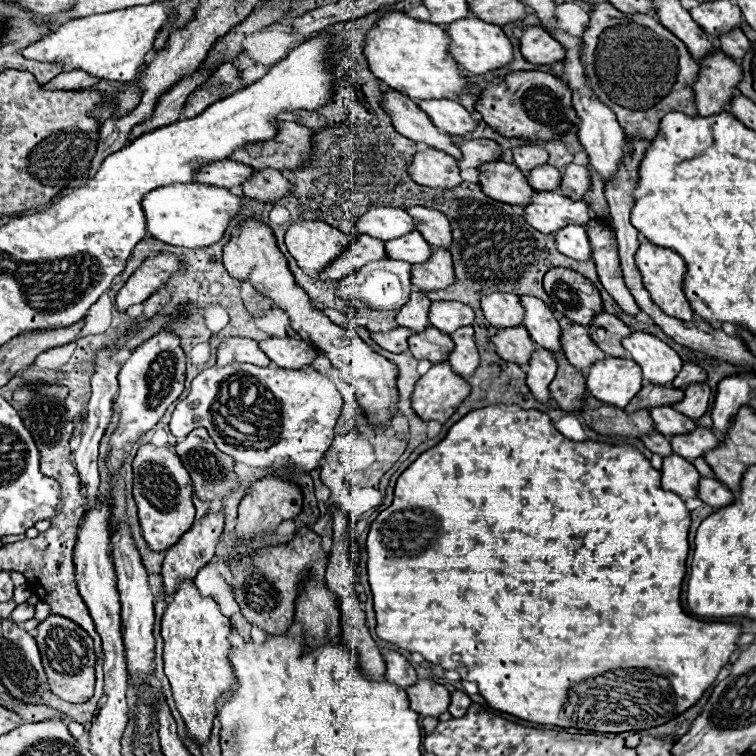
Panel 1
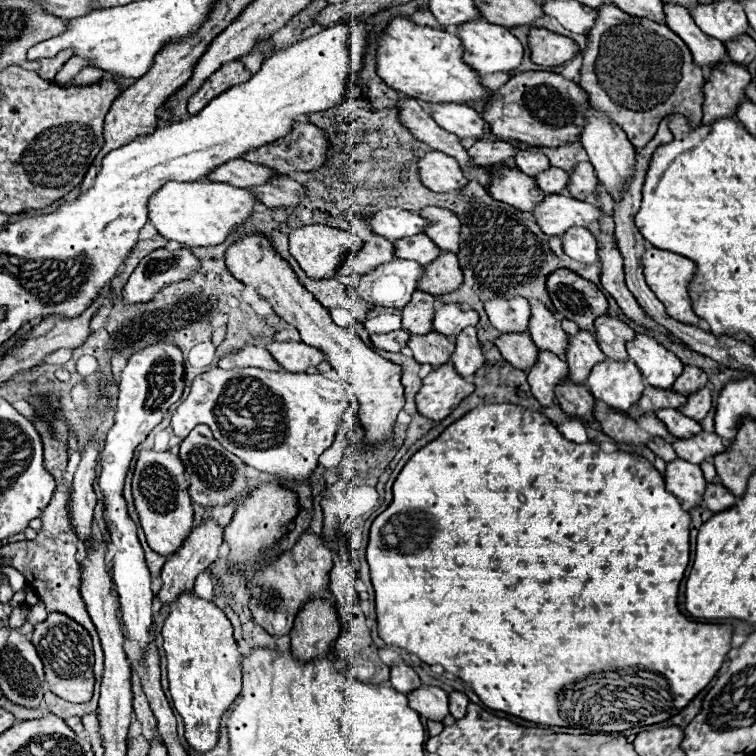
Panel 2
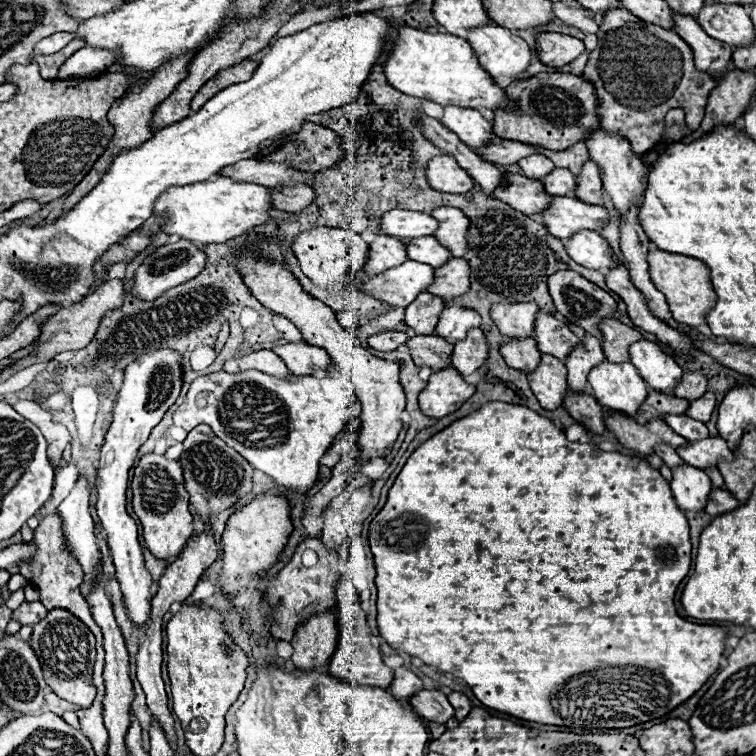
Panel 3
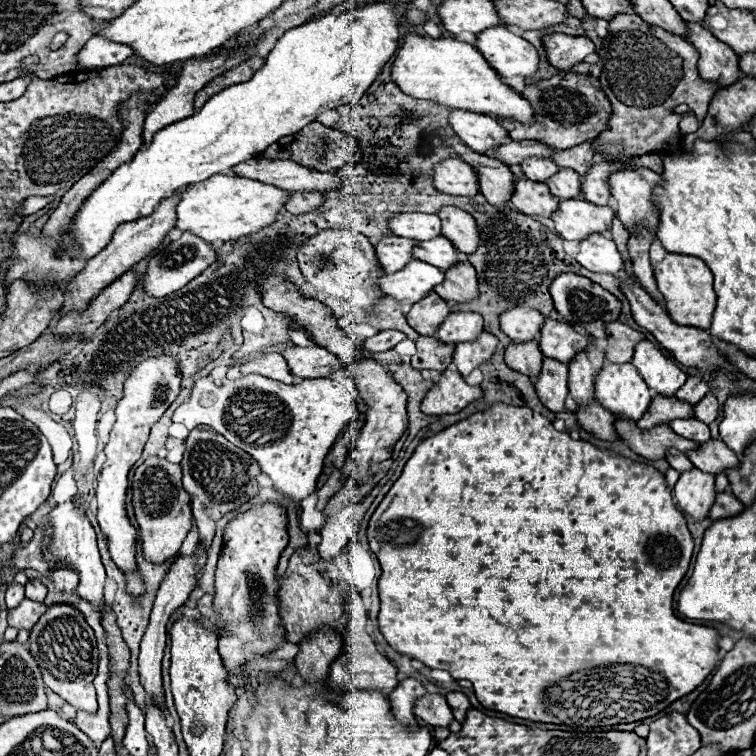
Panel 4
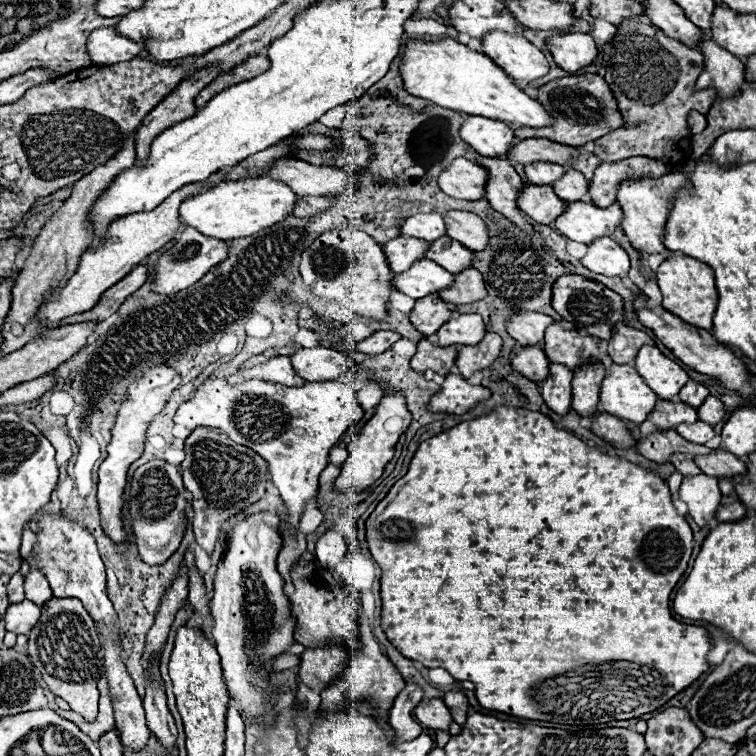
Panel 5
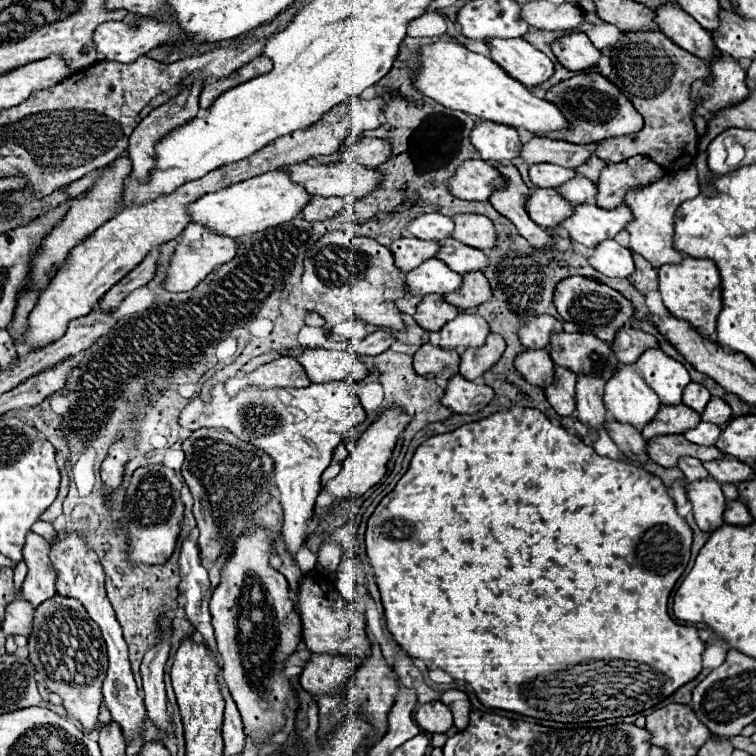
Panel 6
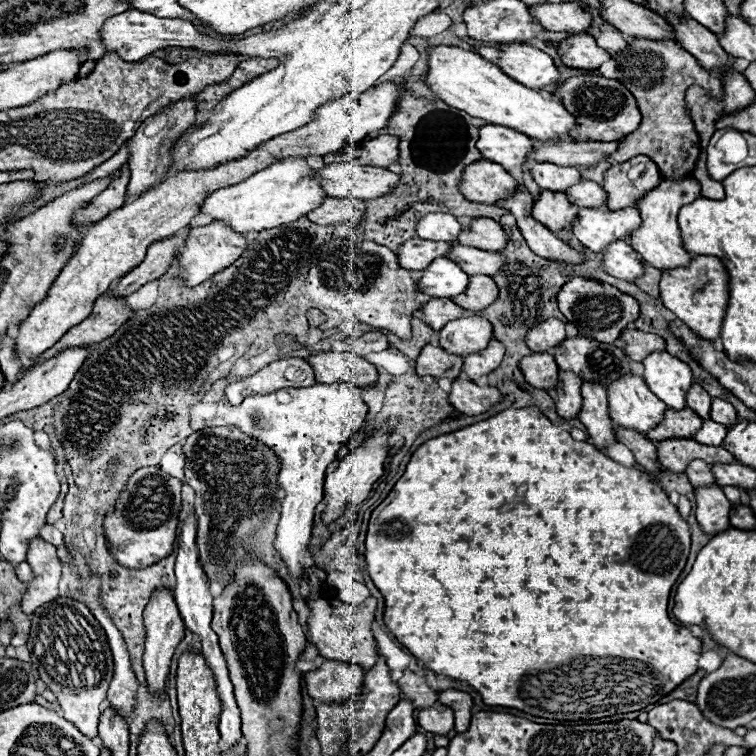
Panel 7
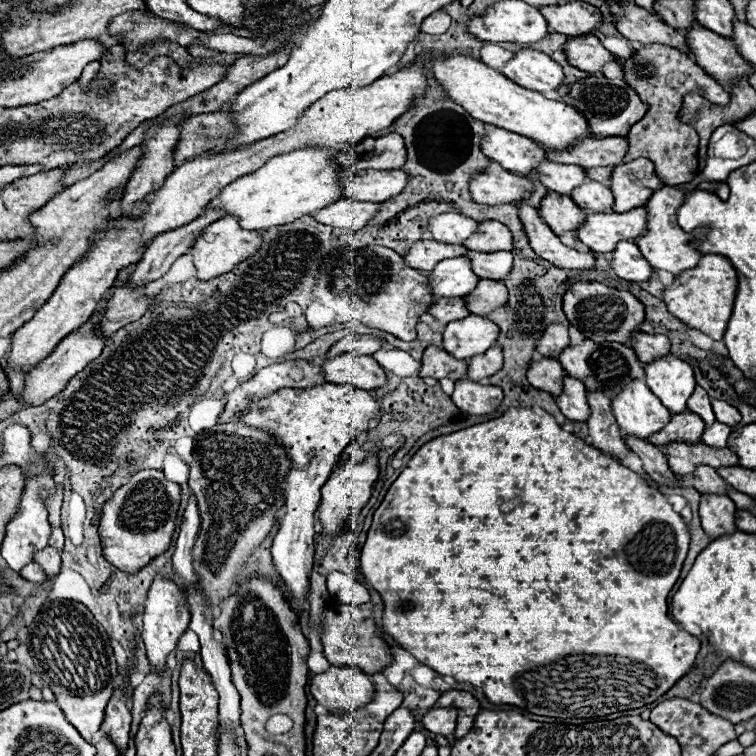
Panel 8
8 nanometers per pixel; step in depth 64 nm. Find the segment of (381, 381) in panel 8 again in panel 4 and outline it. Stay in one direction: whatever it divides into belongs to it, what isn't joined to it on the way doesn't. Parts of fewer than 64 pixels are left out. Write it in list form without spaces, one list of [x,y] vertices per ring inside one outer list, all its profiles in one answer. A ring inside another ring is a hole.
[[[292,346],[282,352],[290,370],[298,378],[328,378],[336,370],[342,370],[342,364],[334,354],[322,346],[300,348]]]

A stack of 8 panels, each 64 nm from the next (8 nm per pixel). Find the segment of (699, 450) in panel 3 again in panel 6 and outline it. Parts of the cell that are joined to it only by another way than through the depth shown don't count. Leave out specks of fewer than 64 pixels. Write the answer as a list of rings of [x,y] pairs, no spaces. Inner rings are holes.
[[[730,456],[714,462],[704,462],[704,468],[720,484],[738,484],[744,480],[754,480],[754,470],[748,464]]]

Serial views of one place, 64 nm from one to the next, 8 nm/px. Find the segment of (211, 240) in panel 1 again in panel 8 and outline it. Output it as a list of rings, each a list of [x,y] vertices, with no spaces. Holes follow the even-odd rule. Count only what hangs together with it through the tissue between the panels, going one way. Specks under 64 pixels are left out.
[[[304,148],[294,150],[284,156],[270,158],[262,168],[252,174],[246,174],[226,186],[212,202],[212,208],[222,208],[228,214],[238,216],[240,226],[246,230],[266,230],[280,224],[290,224],[306,214],[314,214],[328,204],[340,200],[338,186],[338,164],[332,160],[338,150],[334,148]]]

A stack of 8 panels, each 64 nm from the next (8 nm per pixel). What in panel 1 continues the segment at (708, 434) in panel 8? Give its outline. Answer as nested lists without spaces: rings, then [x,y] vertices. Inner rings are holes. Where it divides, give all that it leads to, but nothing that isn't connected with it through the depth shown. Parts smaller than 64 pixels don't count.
[[[656,406],[650,408],[650,414],[654,418],[654,426],[658,432],[664,436],[678,436],[678,434],[688,434],[696,430],[696,422],[690,420],[688,416],[676,412],[670,406]]]

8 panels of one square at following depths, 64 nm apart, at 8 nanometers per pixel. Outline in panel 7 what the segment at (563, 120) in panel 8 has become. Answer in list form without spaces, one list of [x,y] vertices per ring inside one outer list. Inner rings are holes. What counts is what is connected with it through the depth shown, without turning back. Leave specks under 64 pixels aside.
[[[436,46],[430,50],[428,78],[426,84],[434,94],[458,110],[466,110],[474,118],[482,118],[490,124],[506,126],[518,130],[532,140],[540,142],[562,142],[568,138],[570,130],[578,128],[574,114],[570,114],[558,100],[544,100],[540,92],[518,84],[508,78],[496,64],[484,60],[482,56],[454,48],[454,46]]]

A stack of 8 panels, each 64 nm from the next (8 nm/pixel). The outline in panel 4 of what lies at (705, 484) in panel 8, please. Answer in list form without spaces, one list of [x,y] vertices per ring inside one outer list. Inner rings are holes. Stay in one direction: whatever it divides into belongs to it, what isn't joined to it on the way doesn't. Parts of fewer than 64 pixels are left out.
[[[670,448],[670,450],[668,450],[666,460],[668,460],[668,462],[670,462],[670,466],[672,466],[672,468],[676,468],[678,472],[686,472],[686,470],[694,468],[694,464],[686,458],[686,454],[682,454],[680,450],[674,450],[674,448]]]

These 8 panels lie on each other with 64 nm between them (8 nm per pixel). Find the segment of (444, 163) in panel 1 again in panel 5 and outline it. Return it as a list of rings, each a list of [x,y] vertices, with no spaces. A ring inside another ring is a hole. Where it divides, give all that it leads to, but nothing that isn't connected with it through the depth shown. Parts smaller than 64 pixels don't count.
[[[458,158],[440,174],[440,188],[460,200],[474,200],[474,198],[484,198],[486,192],[486,182],[488,182],[488,170],[476,162],[470,162],[466,158]]]

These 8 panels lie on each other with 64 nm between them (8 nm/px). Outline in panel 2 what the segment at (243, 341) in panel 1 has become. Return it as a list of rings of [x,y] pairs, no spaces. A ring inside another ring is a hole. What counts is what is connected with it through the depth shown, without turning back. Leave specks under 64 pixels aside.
[[[246,344],[236,354],[223,357],[218,366],[223,369],[232,369],[236,366],[254,366],[262,370],[282,370],[278,362],[274,362],[272,354],[266,348],[258,348],[252,344]]]

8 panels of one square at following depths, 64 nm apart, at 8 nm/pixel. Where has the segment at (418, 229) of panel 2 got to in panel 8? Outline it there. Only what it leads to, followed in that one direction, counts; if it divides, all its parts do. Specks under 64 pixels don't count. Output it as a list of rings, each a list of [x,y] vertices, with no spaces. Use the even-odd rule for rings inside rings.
[[[444,212],[440,216],[432,216],[426,230],[438,242],[462,244],[466,238],[470,238],[470,234],[476,234],[478,222],[458,212]]]

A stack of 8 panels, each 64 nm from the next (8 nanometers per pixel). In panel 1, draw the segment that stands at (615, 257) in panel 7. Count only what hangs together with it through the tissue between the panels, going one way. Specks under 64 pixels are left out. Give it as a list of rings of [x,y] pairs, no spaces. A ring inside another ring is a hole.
[[[566,226],[556,234],[558,250],[574,260],[592,260],[592,246],[584,226]]]

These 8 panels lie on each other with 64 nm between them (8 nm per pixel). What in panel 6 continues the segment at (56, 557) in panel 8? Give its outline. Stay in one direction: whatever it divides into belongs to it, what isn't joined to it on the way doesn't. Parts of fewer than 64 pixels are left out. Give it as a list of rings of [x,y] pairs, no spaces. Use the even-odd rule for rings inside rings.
[[[26,536],[24,546],[24,562],[28,564],[28,576],[22,584],[22,600],[26,600],[32,608],[38,608],[48,598],[54,598],[56,592],[56,570],[50,562],[50,544],[38,536]]]

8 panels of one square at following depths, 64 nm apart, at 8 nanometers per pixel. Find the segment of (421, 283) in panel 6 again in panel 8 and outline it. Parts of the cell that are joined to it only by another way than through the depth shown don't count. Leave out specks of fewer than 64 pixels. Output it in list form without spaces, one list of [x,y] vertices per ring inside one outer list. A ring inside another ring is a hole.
[[[466,256],[442,260],[430,272],[432,292],[444,298],[456,298],[456,296],[470,294],[474,286],[478,284],[478,280],[480,278],[472,272],[472,262]]]

